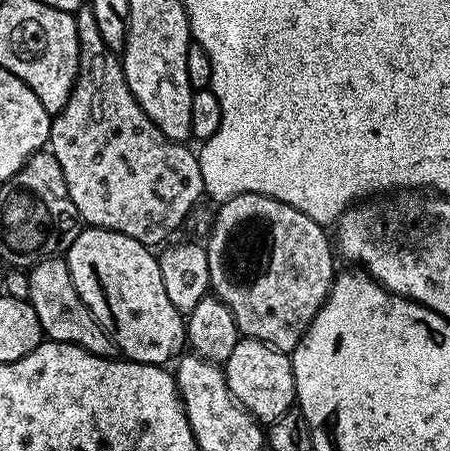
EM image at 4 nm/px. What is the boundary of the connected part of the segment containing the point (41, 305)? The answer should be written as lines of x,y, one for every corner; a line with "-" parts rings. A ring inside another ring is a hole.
61,256
47,257
46,260
29,270
28,274
30,278
28,300
36,311
36,319
40,319
43,334
49,340
72,343
101,357
115,356
114,341
99,327
98,320
90,314
88,307
80,299
80,295
72,283
70,269

